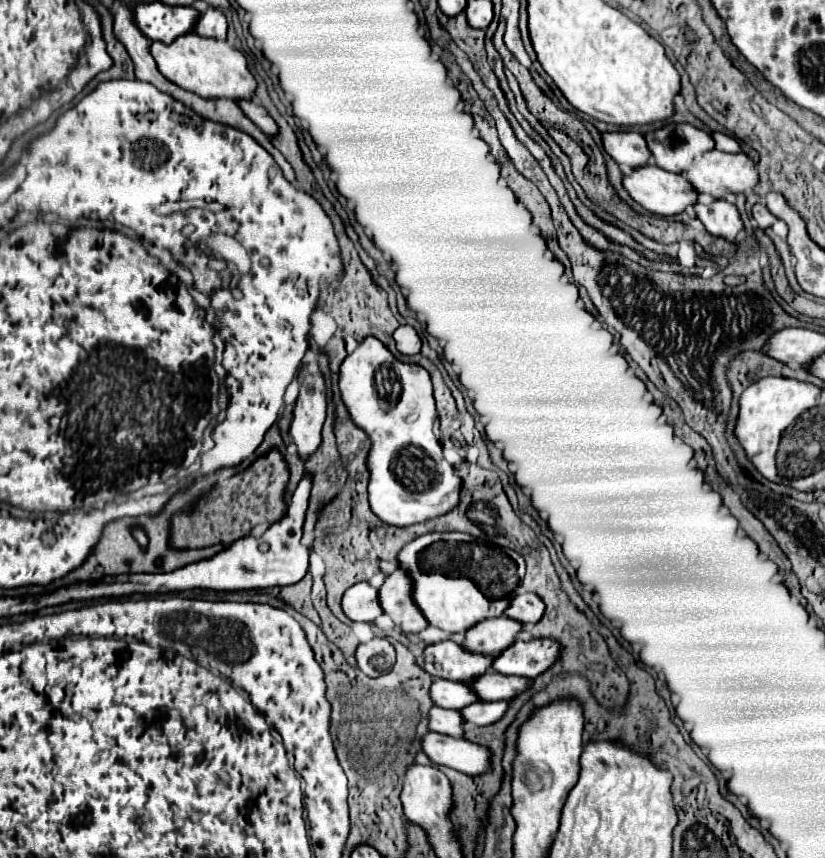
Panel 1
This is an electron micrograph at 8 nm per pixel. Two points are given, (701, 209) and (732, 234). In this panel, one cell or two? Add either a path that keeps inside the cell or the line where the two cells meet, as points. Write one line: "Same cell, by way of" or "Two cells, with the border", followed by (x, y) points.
Same cell, by way of (714, 226)

